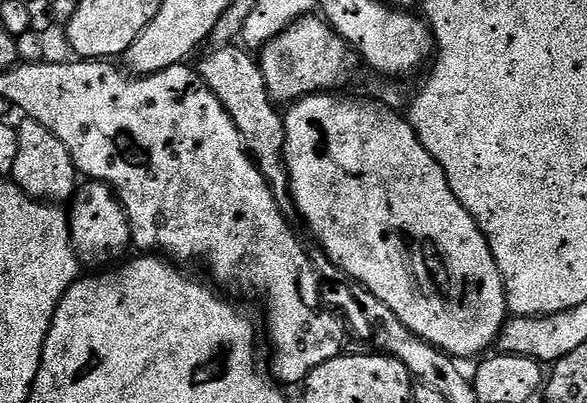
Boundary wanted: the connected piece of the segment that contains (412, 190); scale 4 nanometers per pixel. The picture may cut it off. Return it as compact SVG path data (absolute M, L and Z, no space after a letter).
M335 93L310 94L299 102L293 102L287 107L284 114L284 131L286 132L286 144L284 145L284 159L288 169L288 185L292 192L292 201L296 204L296 214L308 221L312 234L317 238L319 249L325 250L329 258L336 263L341 271L344 270L353 279L353 283L359 284L369 290L410 332L414 332L419 338L425 338L431 346L436 346L444 353L452 355L457 360L472 358L475 354L483 355L488 345L495 343L500 336L500 329L509 317L508 297L504 291L504 281L498 272L498 264L494 260L494 252L490 252L490 244L486 236L480 231L480 226L466 212L466 208L454 196L450 188L450 180L434 160L430 152L418 140L414 128L408 123L403 113L390 109L381 102L368 96L363 98L336 98Z

